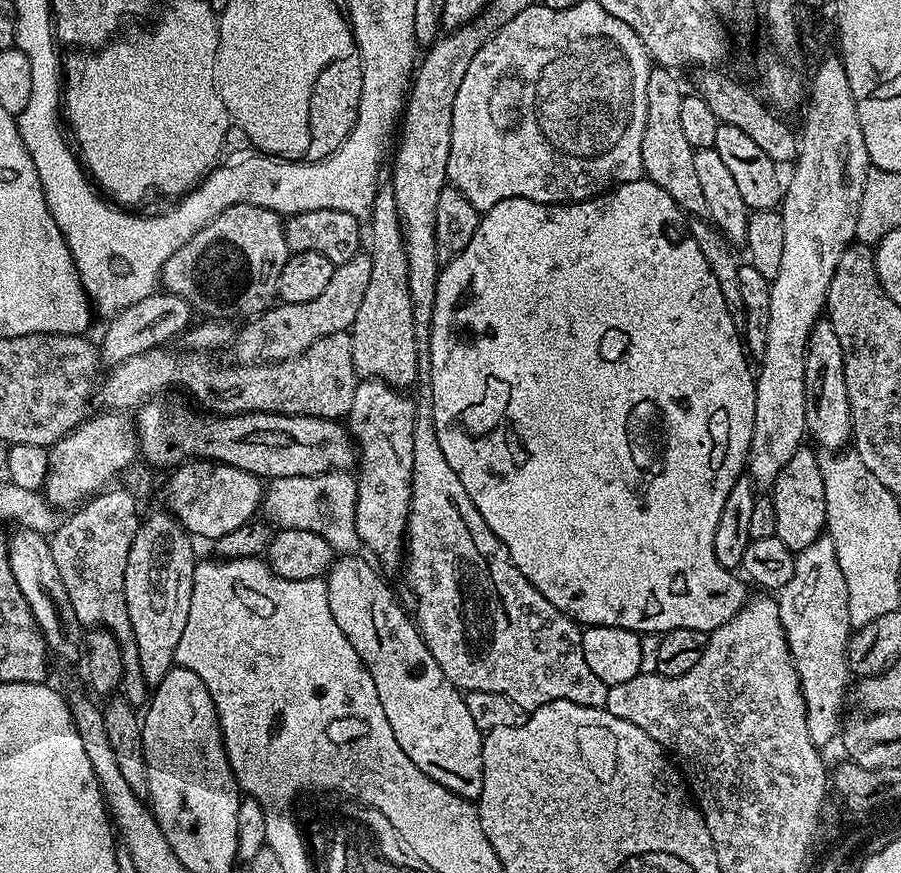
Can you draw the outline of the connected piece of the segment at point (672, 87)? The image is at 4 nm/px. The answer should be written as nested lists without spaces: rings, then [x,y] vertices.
[[[653,67],[650,82],[646,82],[646,134],[642,134],[642,166],[644,176],[653,180],[670,198],[674,198],[681,213],[707,217],[706,194],[698,183],[694,170],[694,149],[682,134],[682,98],[685,93],[667,68]]]

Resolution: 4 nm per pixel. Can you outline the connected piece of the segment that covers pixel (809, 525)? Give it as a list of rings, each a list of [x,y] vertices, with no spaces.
[[[802,446],[782,466],[782,474],[773,482],[770,495],[774,502],[774,518],[776,522],[776,537],[794,554],[806,550],[810,542],[825,535],[828,519],[826,518],[826,490],[822,482],[822,470],[818,466],[815,447]]]

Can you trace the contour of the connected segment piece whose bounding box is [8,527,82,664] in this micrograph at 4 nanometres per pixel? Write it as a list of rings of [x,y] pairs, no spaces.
[[[17,527],[8,538],[8,557],[10,570],[14,574],[14,580],[18,582],[18,590],[22,590],[22,598],[26,598],[49,651],[55,657],[61,656],[68,664],[74,663],[79,656],[80,660],[82,625],[78,622],[78,616],[74,614],[74,606],[70,606],[66,586],[62,586],[62,577],[59,576],[58,565],[54,562],[49,537],[34,530]]]

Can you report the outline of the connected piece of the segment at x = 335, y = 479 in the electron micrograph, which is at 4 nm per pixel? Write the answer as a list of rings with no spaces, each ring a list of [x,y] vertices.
[[[333,470],[314,474],[313,476],[295,476],[294,478],[278,478],[274,482],[276,488],[276,520],[280,528],[297,528],[310,530],[322,538],[337,553],[356,554],[362,545],[356,529],[356,476],[348,470]]]

